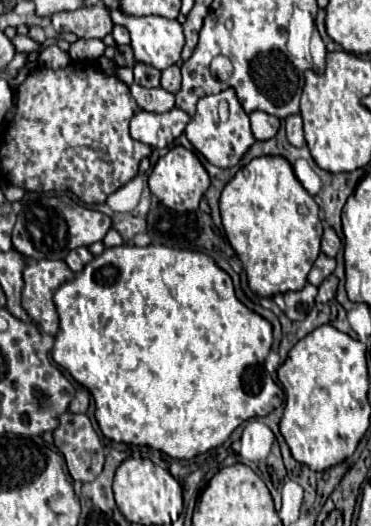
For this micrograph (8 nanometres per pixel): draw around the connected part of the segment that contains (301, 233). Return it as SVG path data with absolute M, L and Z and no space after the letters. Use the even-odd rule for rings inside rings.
M261 156L243 166L223 188L219 208L227 240L243 264L253 294L271 298L307 284L307 274L319 256L323 226L317 202L305 192L285 158ZM301 204L309 208L307 216L297 212Z

